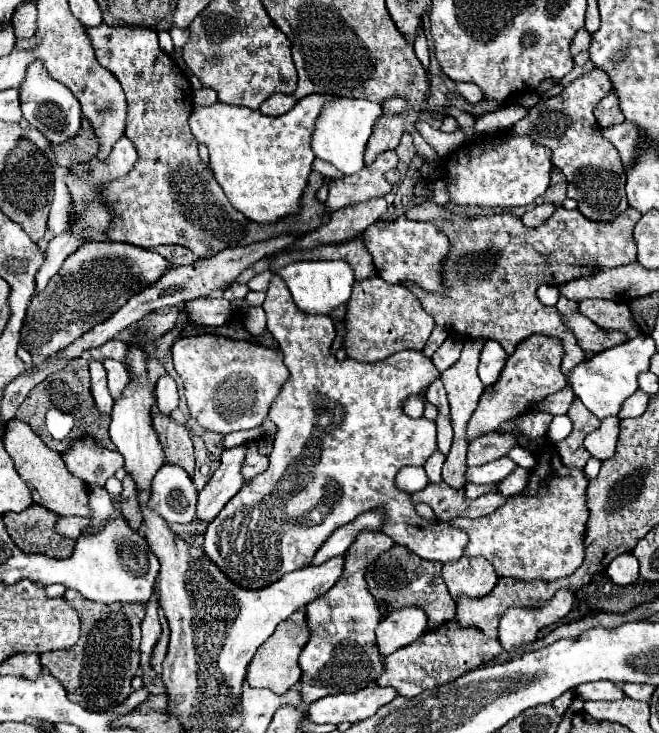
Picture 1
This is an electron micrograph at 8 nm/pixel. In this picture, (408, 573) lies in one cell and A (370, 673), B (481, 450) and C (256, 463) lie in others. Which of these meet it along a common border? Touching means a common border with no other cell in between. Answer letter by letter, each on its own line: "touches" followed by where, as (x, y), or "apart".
A: touches (366, 581)
B: apart
C: apart

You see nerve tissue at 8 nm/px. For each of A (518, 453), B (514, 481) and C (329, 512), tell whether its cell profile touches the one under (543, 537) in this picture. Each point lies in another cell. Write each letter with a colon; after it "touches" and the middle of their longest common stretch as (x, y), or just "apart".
A: touches (536, 461)
B: touches (524, 488)
C: touches (465, 532)

